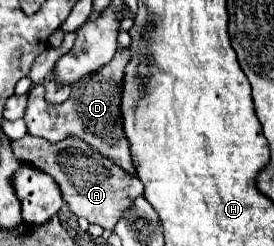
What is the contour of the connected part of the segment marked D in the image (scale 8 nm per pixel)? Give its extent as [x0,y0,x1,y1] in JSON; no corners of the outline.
[23,48,135,174]

